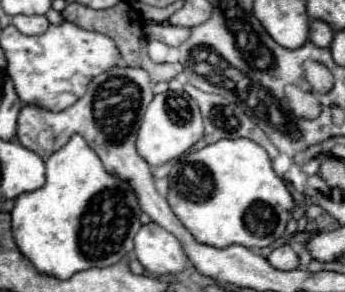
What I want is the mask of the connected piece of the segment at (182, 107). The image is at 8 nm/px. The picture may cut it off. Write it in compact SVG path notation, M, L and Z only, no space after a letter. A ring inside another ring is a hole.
M165 91L161 95L155 95L155 99L151 101L141 119L137 133L137 151L149 165L157 167L183 155L201 137L203 137L203 121L195 101L185 91Z

